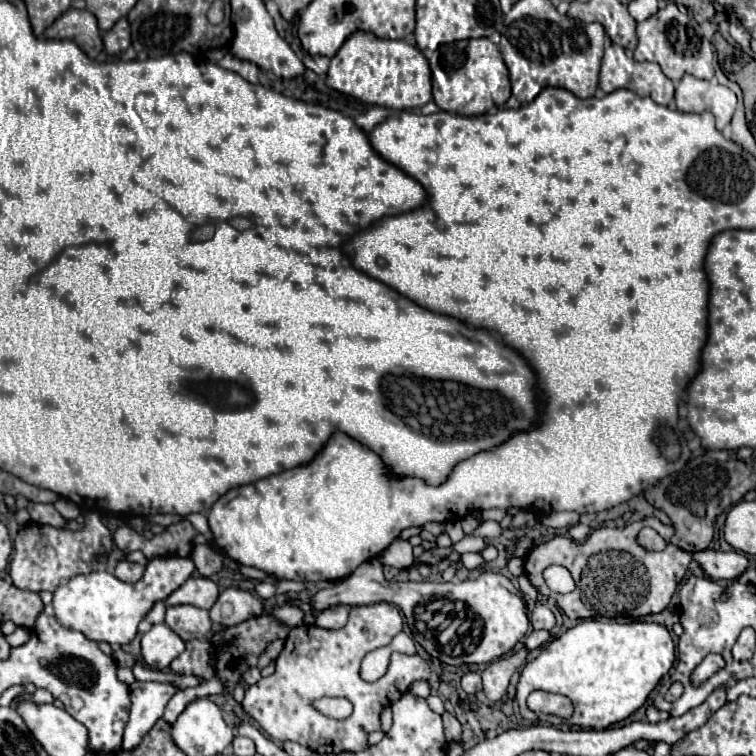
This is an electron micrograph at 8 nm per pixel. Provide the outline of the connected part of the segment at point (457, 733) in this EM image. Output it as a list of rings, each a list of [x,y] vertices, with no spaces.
[[[449,712],[443,714],[443,726],[445,726],[447,742],[459,742],[459,738],[461,738],[461,724],[459,724],[459,720],[453,714],[449,714]]]

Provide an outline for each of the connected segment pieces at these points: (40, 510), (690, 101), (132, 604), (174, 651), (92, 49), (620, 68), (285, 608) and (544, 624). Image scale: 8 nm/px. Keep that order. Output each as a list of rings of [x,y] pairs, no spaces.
[[[29,502],[27,512],[31,516],[31,522],[35,522],[35,524],[47,524],[47,526],[53,526],[53,528],[65,528],[67,522],[69,522],[67,518],[63,518],[53,508],[53,504],[35,504],[35,502]]]
[[[683,76],[675,88],[675,106],[681,112],[711,112],[717,128],[723,130],[735,114],[737,96],[717,82]]]
[[[153,558],[147,564],[143,578],[135,584],[121,582],[105,570],[93,570],[61,584],[53,594],[53,610],[65,628],[77,630],[95,642],[123,646],[135,638],[139,622],[147,616],[153,604],[167,600],[181,584],[185,584],[185,580],[191,578],[193,572],[195,564],[191,558]]]
[[[153,624],[153,628],[141,638],[143,660],[155,670],[169,670],[173,658],[177,658],[183,650],[185,642],[167,624]]]
[[[69,8],[53,22],[53,26],[45,30],[45,36],[57,40],[73,40],[89,58],[97,58],[103,50],[97,18],[87,10]]]
[[[611,44],[609,48],[605,48],[605,56],[603,56],[603,62],[601,62],[601,74],[599,74],[599,88],[605,94],[611,94],[619,88],[627,88],[627,90],[633,90],[639,96],[651,98],[653,102],[657,102],[661,106],[671,106],[671,100],[673,100],[673,82],[661,72],[659,64],[655,64],[655,62],[635,62],[617,44]]]
[[[283,604],[283,606],[275,606],[271,610],[271,616],[283,624],[283,626],[289,626],[289,628],[295,628],[295,626],[301,626],[303,624],[303,618],[305,618],[305,612],[295,606],[295,604]]]
[[[537,602],[533,612],[531,612],[530,623],[533,624],[535,630],[539,630],[539,628],[551,630],[555,626],[555,616],[553,616],[553,612],[545,604]]]

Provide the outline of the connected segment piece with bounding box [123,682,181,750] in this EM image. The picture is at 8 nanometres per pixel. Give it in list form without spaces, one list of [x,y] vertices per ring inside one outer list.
[[[133,682],[131,692],[131,716],[123,734],[123,748],[135,748],[151,726],[163,716],[163,710],[171,696],[181,688],[173,682]]]

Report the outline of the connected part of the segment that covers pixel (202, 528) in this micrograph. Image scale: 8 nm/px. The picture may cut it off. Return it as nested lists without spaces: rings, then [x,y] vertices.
[[[194,513],[187,515],[185,519],[191,522],[198,533],[206,533],[209,531],[208,521],[204,515],[200,513]]]

